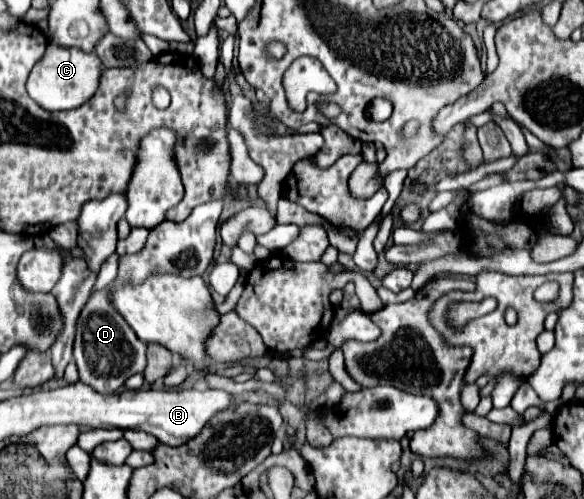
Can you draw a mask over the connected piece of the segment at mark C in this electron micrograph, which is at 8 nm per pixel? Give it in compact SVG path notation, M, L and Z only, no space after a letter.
M49 44L43 58L33 66L29 80L27 80L27 92L29 96L45 110L71 110L79 108L87 100L91 100L99 88L103 68L101 60L95 52L83 52L79 48L61 48L55 44Z

